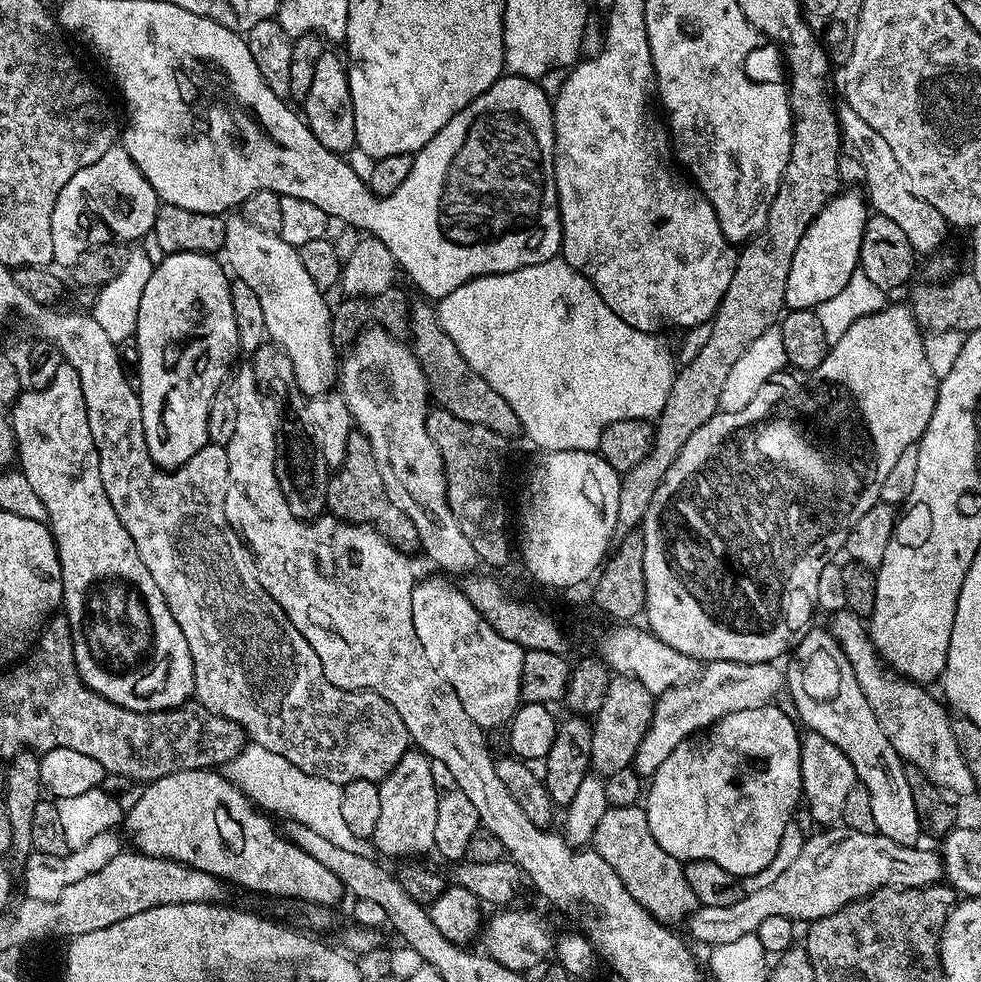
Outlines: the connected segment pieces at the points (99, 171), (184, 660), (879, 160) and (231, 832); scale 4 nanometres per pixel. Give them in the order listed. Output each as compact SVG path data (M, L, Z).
M114 146L106 150L106 154L98 158L98 162L78 170L78 174L74 174L74 178L70 178L66 186L62 186L62 194L58 194L58 202L54 202L54 214L50 218L50 235L54 238L53 261L57 265L60 263L64 270L70 270L76 265L78 258L82 258L90 242L123 241L123 236L128 236L132 232L132 216L155 217L157 207L158 197L154 186L150 186L142 170L134 166L130 154L126 154L124 147Z
M65 362L58 366L58 374L54 374L54 382L50 382L45 388L32 388L31 390L21 391L11 405L10 419L12 429L16 435L19 471L26 474L26 482L30 482L30 486L34 486L34 491L38 493L38 498L42 498L42 506L46 506L48 511L46 523L50 529L50 535L52 535L56 543L58 574L62 578L62 594L64 595L62 614L68 620L68 629L72 635L72 645L74 646L74 662L78 666L78 674L84 679L84 685L97 692L102 698L135 712L165 712L167 708L177 708L179 704L189 703L196 686L194 682L194 666L190 658L190 646L186 646L186 638L182 634L178 622L174 622L174 614L170 614L170 606L166 606L166 598L162 594L162 590L158 590L158 582L154 582L150 570L146 570L146 562L142 562L142 558L138 554L138 550L126 530L126 526L122 526L114 506L110 506L110 498L102 486L100 459L94 442L94 434L90 434L86 402L80 395L78 370L74 370L74 366L70 366Z
M847 106L841 108L842 110L839 109L838 112L840 134L843 143L858 150L858 156L866 166L866 178L862 184L865 189L868 188L866 199L869 205L879 215L891 218L906 234L910 246L914 246L918 254L939 253L941 251L939 248L943 246L948 232L950 233L950 225L946 222L946 218L942 218L942 214L938 214L938 210L934 210L930 202L922 202L918 194L908 189L902 166L898 166L898 158L894 158L894 150L890 150L886 138L882 138L882 134L878 134L878 130L874 130L874 126L868 125L863 118L858 118L858 114L854 114L852 108Z
M195 768L194 770L186 770L185 772L171 772L168 776L151 781L145 787L148 789L133 802L132 809L129 812L127 809L126 812L126 820L128 816L128 836L132 839L131 847L135 851L146 853L147 856L177 860L183 864L194 866L198 870L206 870L206 874L214 874L219 880L223 880L229 885L241 884L242 887L249 888L252 892L265 892L268 896L293 896L296 900L305 900L306 903L310 904L308 906L338 905L340 896L343 897L345 895L344 884L340 879L330 870L326 870L326 866L322 866L322 862L318 862L318 858L312 858L310 854L306 854L306 850L302 850L295 842L288 839L277 825L275 828L272 825L273 817L257 808L243 790L230 783L227 775L221 774L219 776L218 773L219 771L216 770Z

